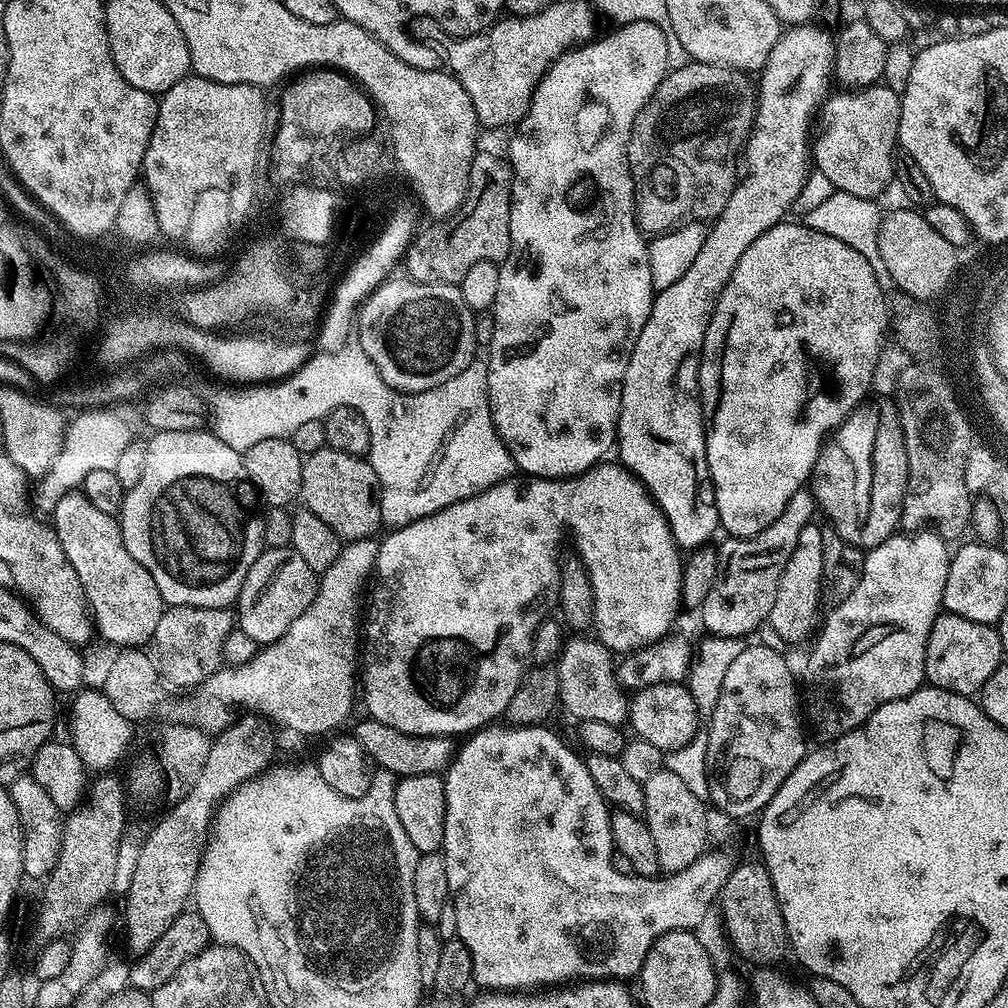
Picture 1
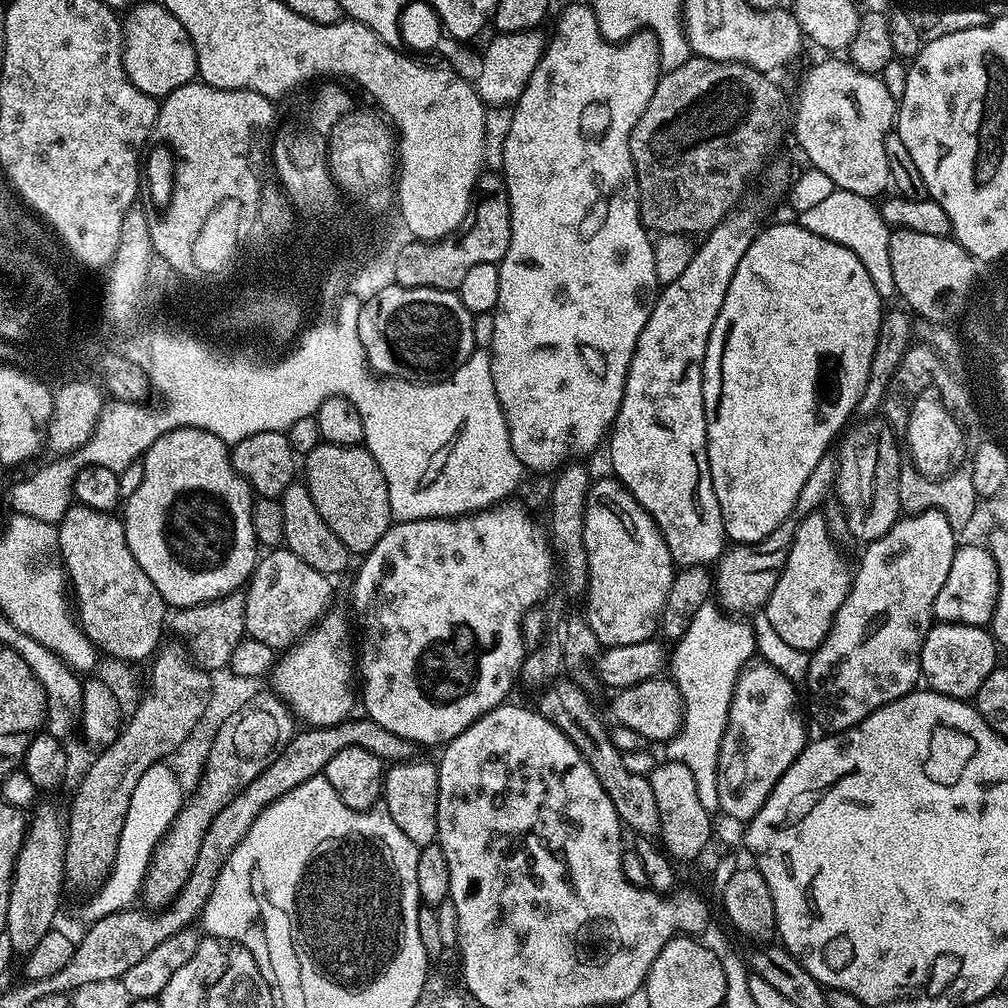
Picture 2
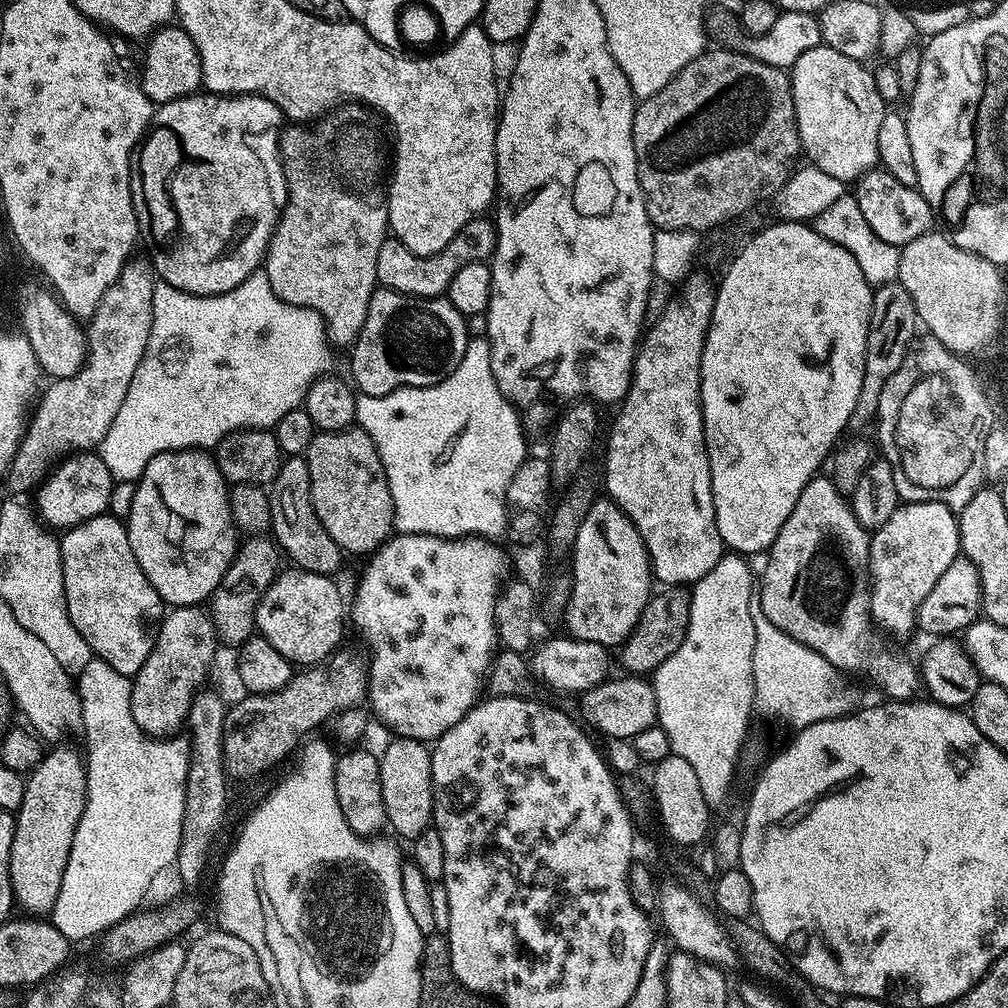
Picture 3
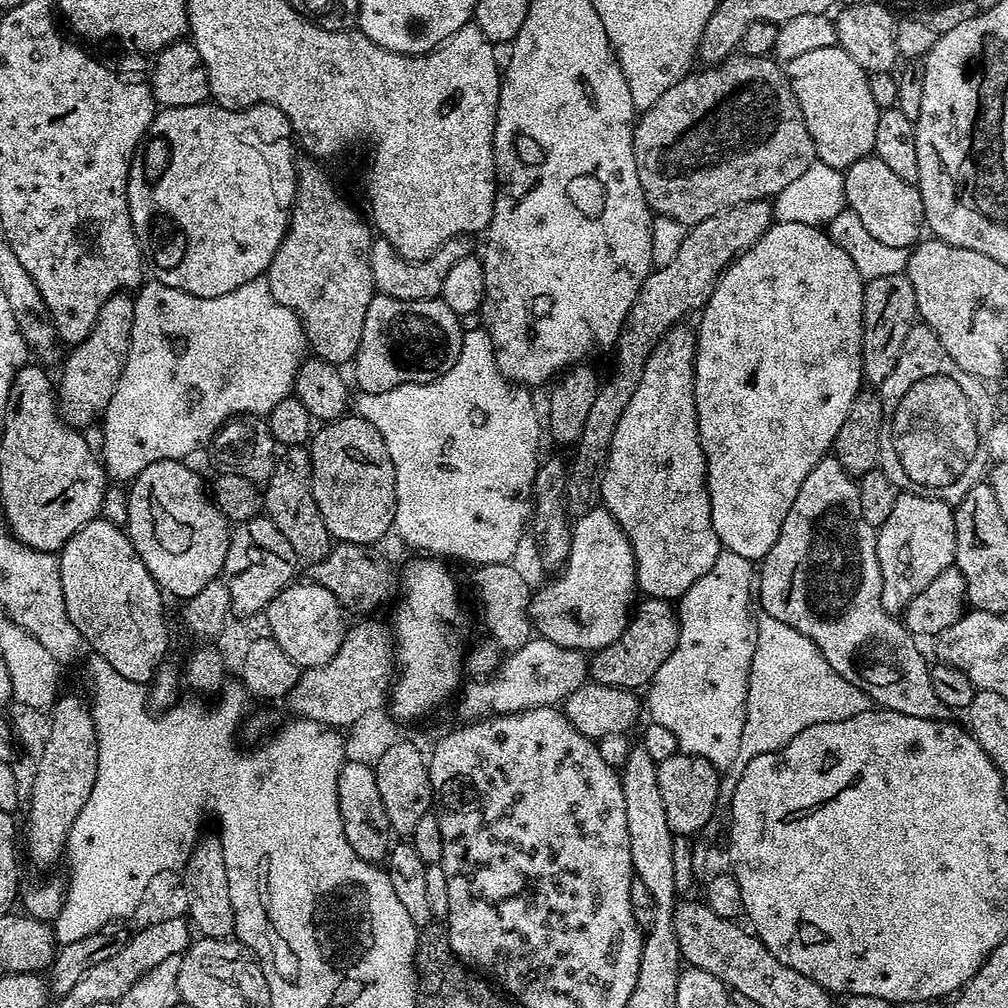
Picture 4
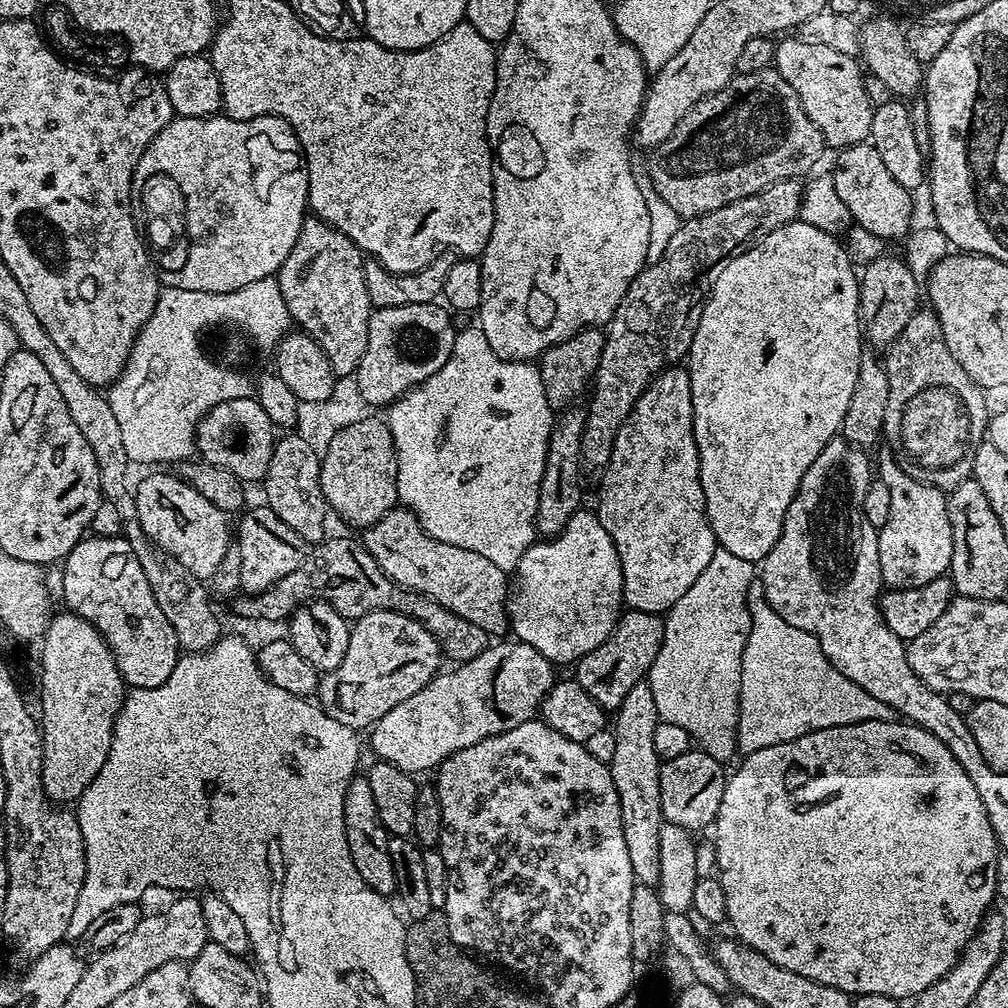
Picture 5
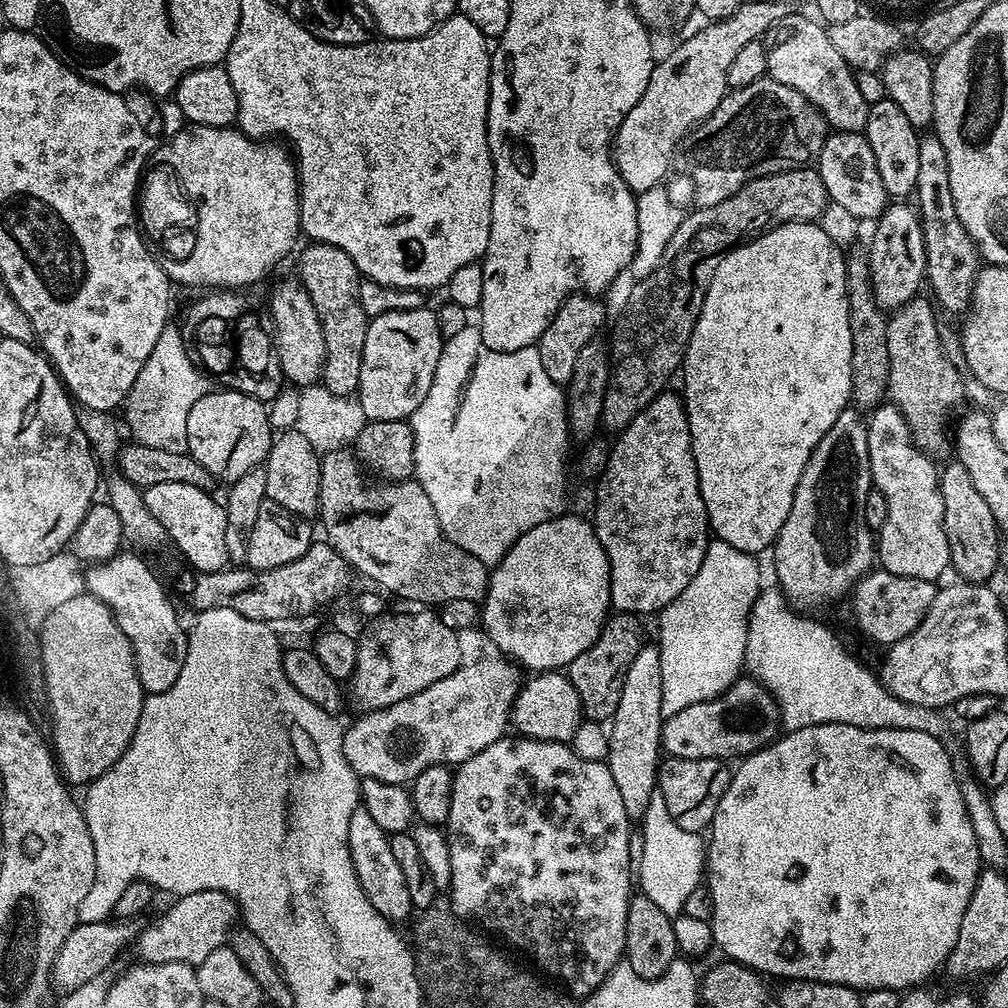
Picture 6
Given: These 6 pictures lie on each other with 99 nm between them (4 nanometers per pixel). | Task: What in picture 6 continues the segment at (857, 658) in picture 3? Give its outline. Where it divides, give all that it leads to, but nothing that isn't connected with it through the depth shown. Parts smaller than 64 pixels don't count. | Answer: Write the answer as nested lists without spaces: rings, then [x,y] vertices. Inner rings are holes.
[[[849,406],[844,408],[842,414],[838,414],[838,422],[834,422],[834,426],[830,426],[830,430],[826,430],[822,442],[818,442],[818,446],[812,451],[810,462],[806,462],[806,470],[802,470],[802,478],[798,482],[798,490],[794,490],[794,502],[790,506],[790,514],[786,514],[786,522],[782,522],[782,530],[778,534],[776,543],[770,552],[770,557],[772,556],[773,562],[776,563],[775,583],[782,589],[789,604],[795,606],[797,609],[812,610],[808,608],[816,608],[819,604],[826,603],[827,600],[838,599],[839,596],[847,597],[852,589],[856,587],[857,582],[863,576],[873,571],[874,532],[873,529],[866,526],[866,494],[874,486],[872,475],[870,474],[870,454],[866,446],[867,437],[868,426],[865,417],[855,407]]]

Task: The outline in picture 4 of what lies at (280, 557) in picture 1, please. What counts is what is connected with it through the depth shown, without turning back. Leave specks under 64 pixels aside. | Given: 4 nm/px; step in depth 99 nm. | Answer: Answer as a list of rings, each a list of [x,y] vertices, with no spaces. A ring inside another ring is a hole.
[[[293,582],[283,588],[266,609],[268,631],[274,642],[282,646],[282,650],[302,670],[322,666],[338,654],[344,641],[346,623],[340,615],[342,609],[339,602],[326,590],[326,586],[311,582]]]

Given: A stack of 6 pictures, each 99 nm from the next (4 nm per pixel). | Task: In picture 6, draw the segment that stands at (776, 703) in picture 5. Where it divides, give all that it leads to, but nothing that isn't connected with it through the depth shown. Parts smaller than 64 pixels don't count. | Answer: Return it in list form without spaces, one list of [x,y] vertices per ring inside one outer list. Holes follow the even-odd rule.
[[[778,586],[761,587],[758,598],[748,615],[748,633],[746,634],[746,654],[744,668],[759,683],[771,692],[780,708],[780,722],[784,732],[802,730],[806,726],[819,724],[845,724],[859,728],[897,728],[898,730],[922,730],[931,736],[943,737],[944,720],[935,708],[918,706],[890,694],[884,689],[880,677],[864,664],[859,664],[844,649],[844,644],[824,624],[811,620],[811,615],[801,614],[789,604],[784,592]]]

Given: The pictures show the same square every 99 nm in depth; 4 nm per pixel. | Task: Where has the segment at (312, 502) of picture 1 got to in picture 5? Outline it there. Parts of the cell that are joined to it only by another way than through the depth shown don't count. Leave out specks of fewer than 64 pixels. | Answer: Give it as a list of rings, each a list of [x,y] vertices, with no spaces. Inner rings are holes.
[[[376,414],[338,430],[320,458],[320,485],[324,501],[335,515],[337,512],[357,530],[372,527],[387,512],[397,507],[397,478],[394,438],[388,429],[387,419],[380,417],[379,420]]]

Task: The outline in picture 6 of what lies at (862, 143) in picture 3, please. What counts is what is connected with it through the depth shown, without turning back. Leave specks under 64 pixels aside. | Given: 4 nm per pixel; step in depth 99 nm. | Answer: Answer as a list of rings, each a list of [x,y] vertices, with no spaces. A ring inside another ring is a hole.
[[[787,16],[771,29],[772,41],[766,44],[768,76],[782,82],[782,86],[790,86],[790,90],[798,90],[798,94],[805,96],[835,131],[863,132],[870,105],[858,90],[856,72],[846,58],[838,54],[834,42],[830,42],[828,28],[819,19],[809,16]]]

